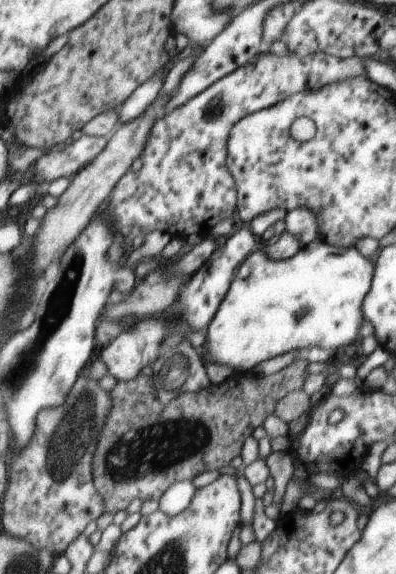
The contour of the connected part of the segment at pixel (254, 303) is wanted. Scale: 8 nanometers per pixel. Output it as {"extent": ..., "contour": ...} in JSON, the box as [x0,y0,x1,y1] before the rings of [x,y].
{"extent":[198,238,374,376],"contour":[[[317,238],[302,246],[292,258],[275,261],[267,256],[262,246],[241,264],[232,288],[229,288],[216,317],[209,324],[205,343],[198,349],[203,364],[231,366],[235,376],[247,374],[261,362],[291,350],[307,351],[318,346],[335,351],[337,344],[339,348],[351,344],[357,338],[363,322],[361,302],[364,302],[372,288],[371,278],[374,278],[373,264],[355,247],[337,247]]]}

